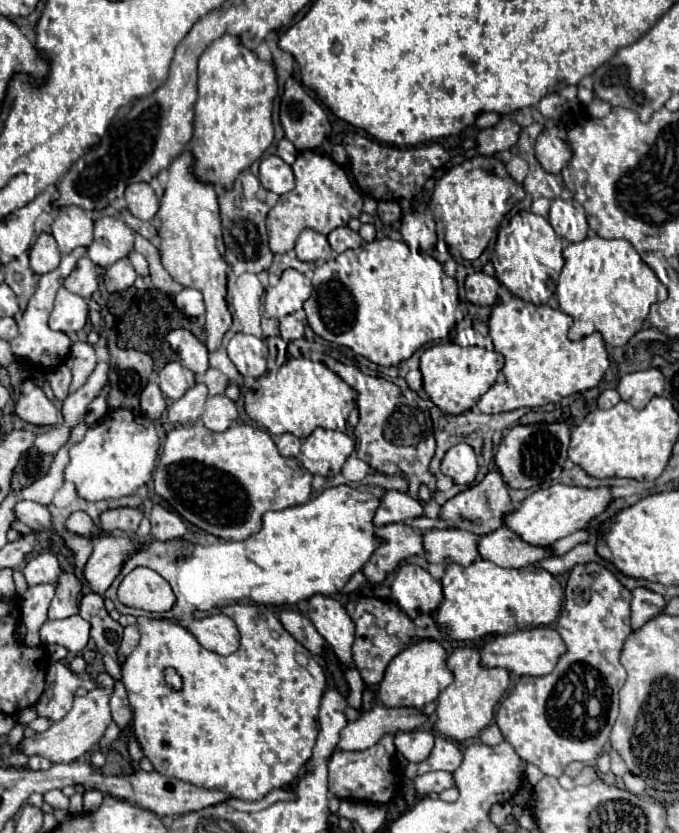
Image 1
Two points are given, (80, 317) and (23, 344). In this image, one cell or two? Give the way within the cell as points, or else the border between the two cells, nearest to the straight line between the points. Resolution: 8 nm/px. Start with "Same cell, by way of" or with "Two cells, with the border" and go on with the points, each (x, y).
Two cells, with the border (63, 286), (58, 289), (48, 325), (54, 331), (63, 331), (72, 336)

